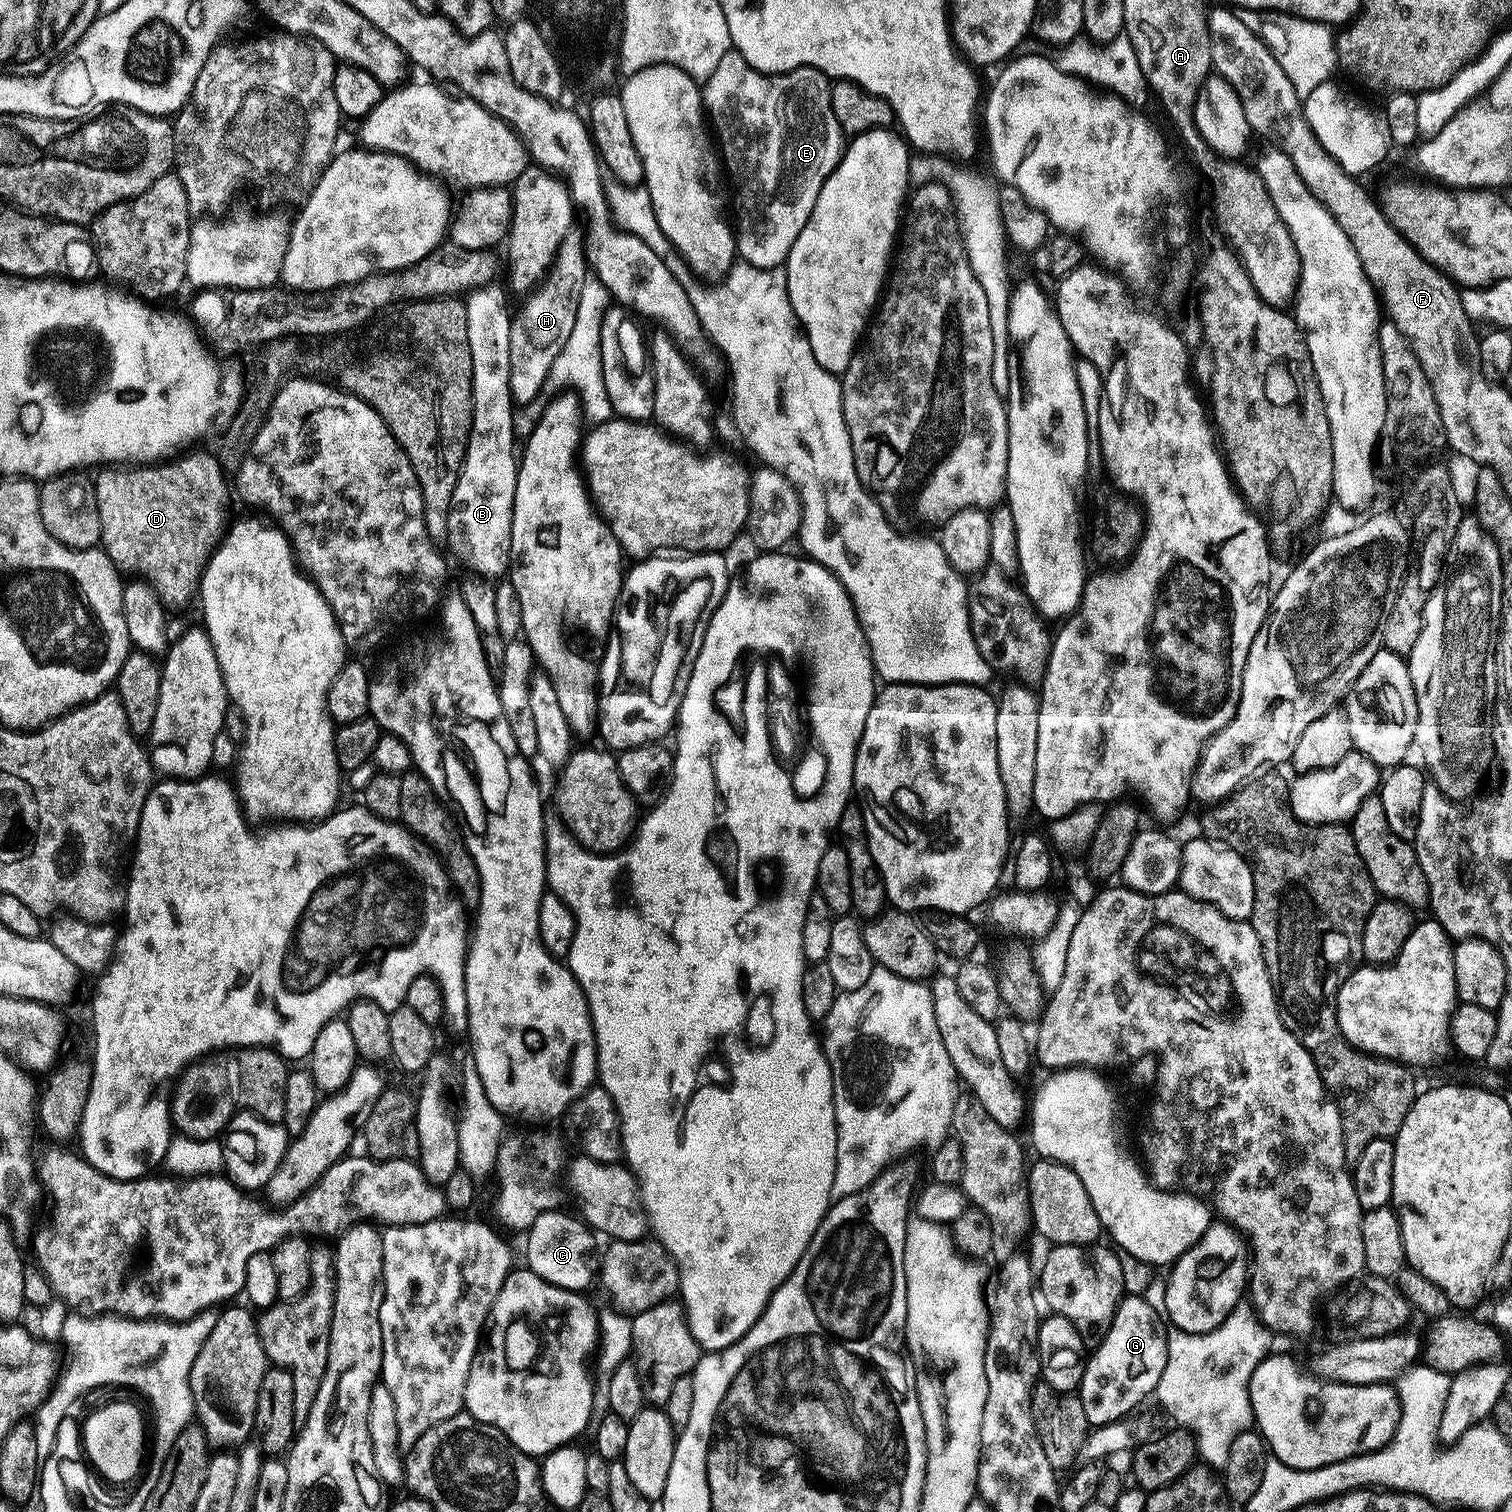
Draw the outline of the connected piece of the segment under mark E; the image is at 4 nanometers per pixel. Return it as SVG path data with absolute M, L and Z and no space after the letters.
M735 50L723 53L717 60L720 61L716 65L711 65L712 73L711 68L707 73L708 81L703 81L702 95L711 131L718 141L723 171L727 179L732 179L730 208L736 211L736 251L743 263L774 268L787 261L794 238L812 213L818 190L822 190L826 178L836 169L846 144L838 118L834 118L832 84L813 66L769 74L752 68Z

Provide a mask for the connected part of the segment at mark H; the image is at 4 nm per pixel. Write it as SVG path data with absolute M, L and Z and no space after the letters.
M570 230L562 238L556 248L556 255L547 269L546 275L536 285L534 291L527 297L528 300L520 308L520 313L512 316L512 329L510 330L510 390L512 399L517 405L528 404L540 392L546 378L549 379L552 363L555 362L566 338L570 338L570 330L574 330L574 318L578 318L578 298L584 285L589 279L590 265L586 255L586 236L583 231Z

